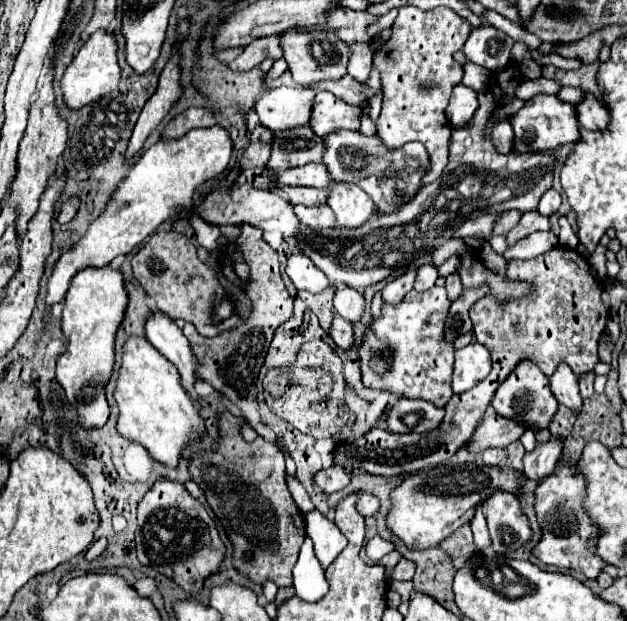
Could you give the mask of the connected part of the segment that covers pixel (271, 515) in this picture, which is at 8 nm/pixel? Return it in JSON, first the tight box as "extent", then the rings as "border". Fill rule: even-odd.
{"extent":[190,413,304,587],"border":[[[222,413],[218,451],[212,455],[194,455],[190,473],[228,531],[234,545],[234,567],[258,585],[274,581],[278,587],[290,587],[292,567],[298,561],[298,551],[304,543],[304,517],[288,491],[284,455],[260,435],[252,443],[244,441],[244,423],[246,419],[242,415]],[[246,553],[252,557],[246,559]]]}

